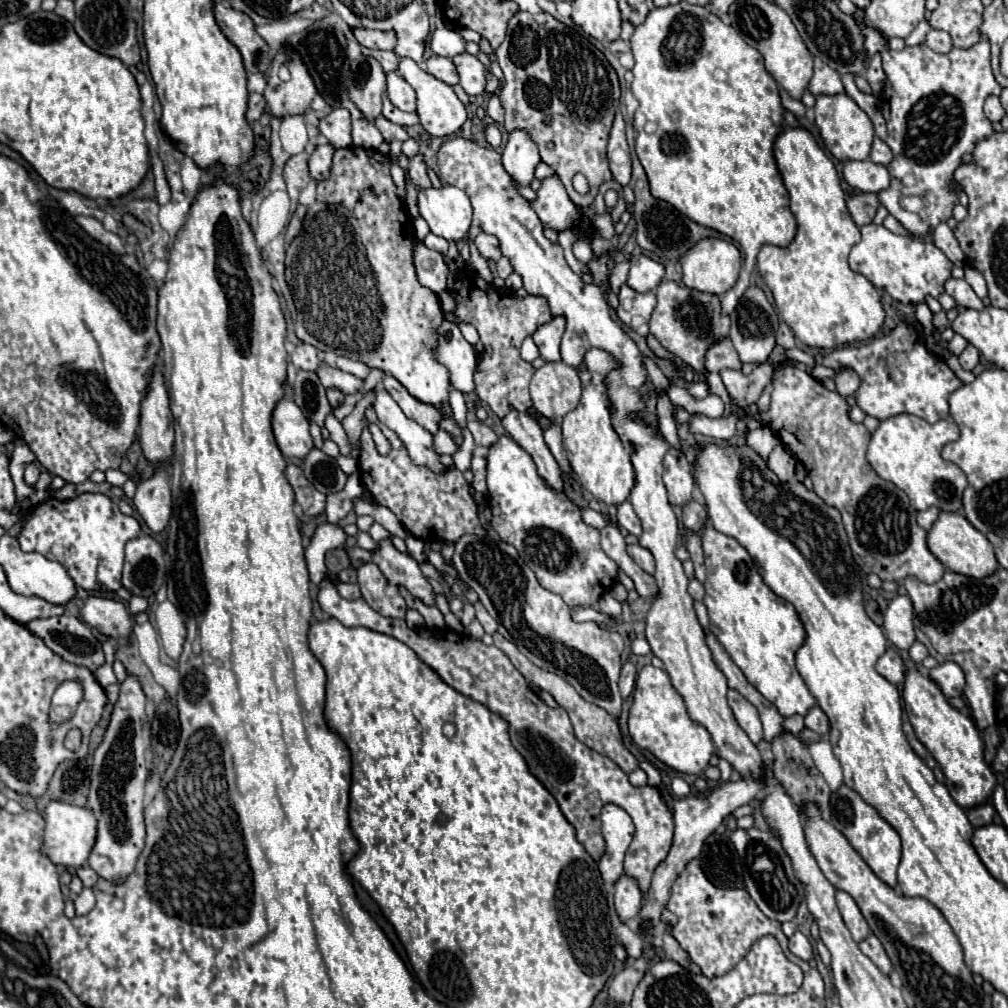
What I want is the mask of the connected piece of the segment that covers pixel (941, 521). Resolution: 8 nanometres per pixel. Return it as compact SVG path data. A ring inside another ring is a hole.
M960 512L938 514L938 520L928 530L928 548L948 570L964 576L984 578L998 568L998 560L994 556L994 548L988 542L988 538L982 532L978 532Z

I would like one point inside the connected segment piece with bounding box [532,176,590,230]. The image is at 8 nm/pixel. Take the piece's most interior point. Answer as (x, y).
(554, 208)

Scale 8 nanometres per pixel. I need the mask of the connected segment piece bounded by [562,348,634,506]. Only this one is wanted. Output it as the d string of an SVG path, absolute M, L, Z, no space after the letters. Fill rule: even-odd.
M590 348L586 352L582 368L578 368L578 376L582 380L582 398L580 404L574 408L574 412L568 412L562 420L562 436L564 446L568 452L568 460L580 480L580 484L600 502L604 504L622 504L630 498L630 488L634 488L634 466L630 464L630 448L618 440L618 432L614 432L614 426L610 424L610 400L606 400L606 372L614 368L614 360L610 360L610 352L602 352L600 348Z

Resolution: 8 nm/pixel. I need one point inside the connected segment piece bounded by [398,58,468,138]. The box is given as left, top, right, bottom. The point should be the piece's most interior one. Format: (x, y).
(441, 113)

